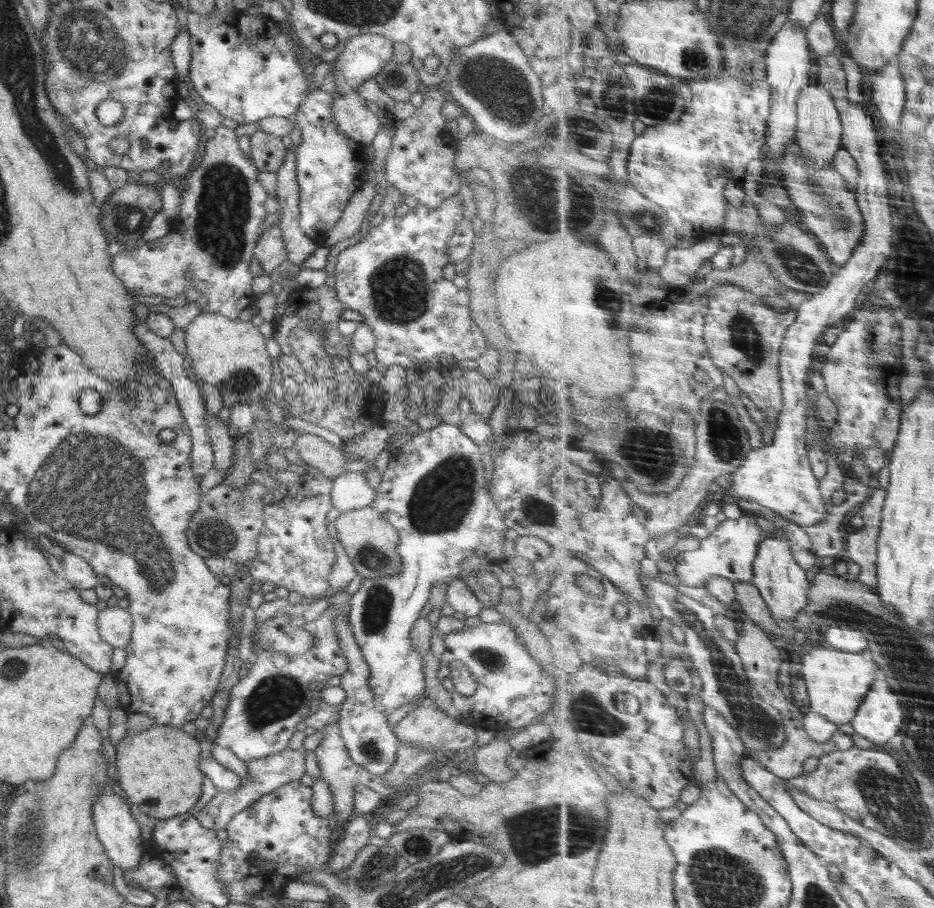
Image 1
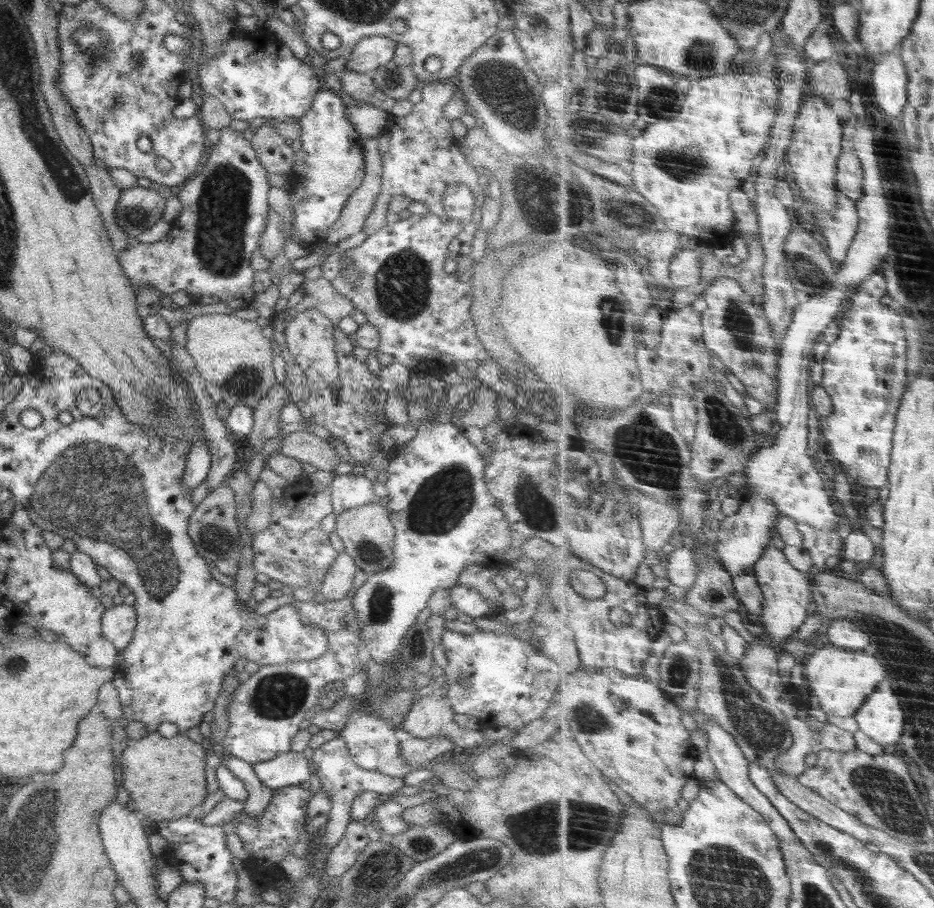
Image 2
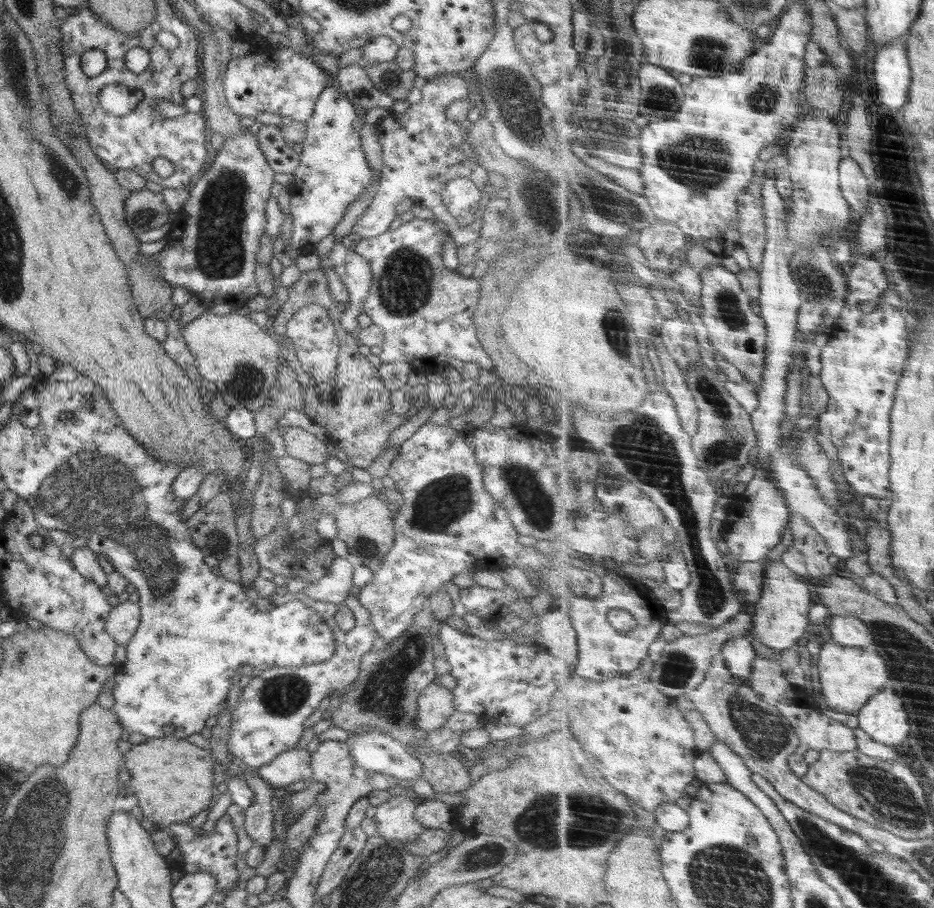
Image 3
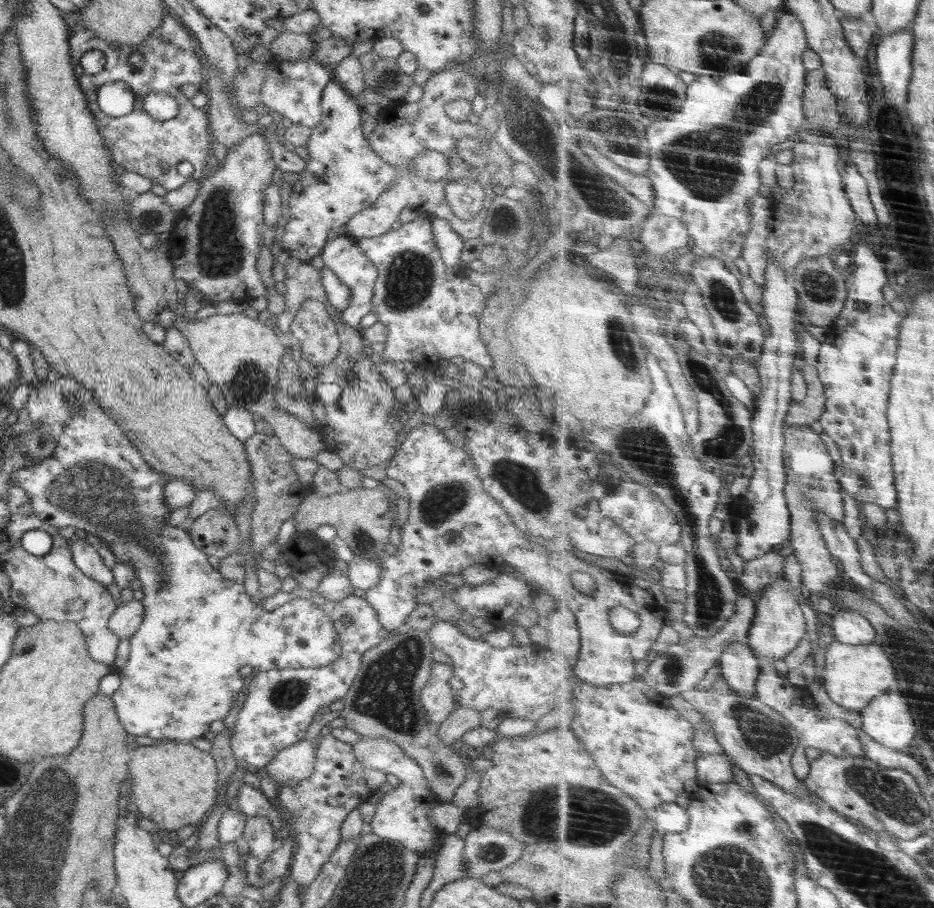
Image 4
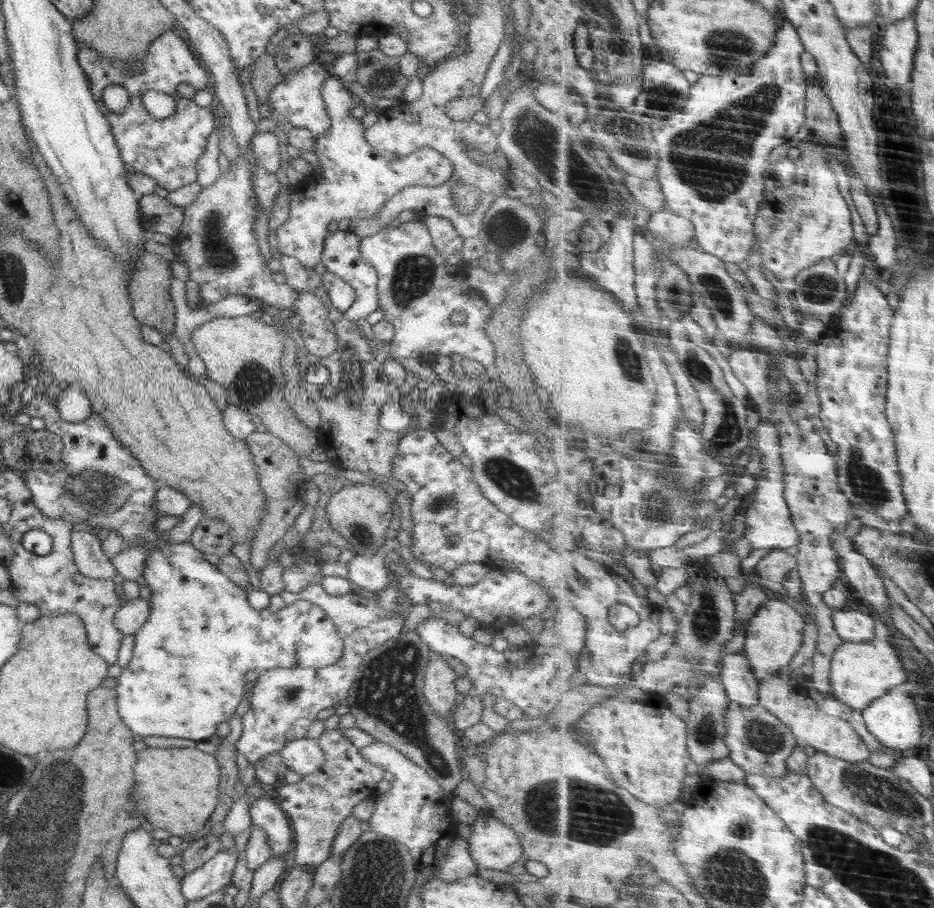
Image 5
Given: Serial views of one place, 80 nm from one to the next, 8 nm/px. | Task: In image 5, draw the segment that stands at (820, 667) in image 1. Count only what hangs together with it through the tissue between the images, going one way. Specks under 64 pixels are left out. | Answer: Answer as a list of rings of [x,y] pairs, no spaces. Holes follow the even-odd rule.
[[[891,637],[883,640],[875,638],[866,642],[846,641],[838,647],[833,658],[831,681],[834,698],[853,709],[868,709],[876,700],[887,696],[896,688],[903,688],[908,679],[907,668]]]

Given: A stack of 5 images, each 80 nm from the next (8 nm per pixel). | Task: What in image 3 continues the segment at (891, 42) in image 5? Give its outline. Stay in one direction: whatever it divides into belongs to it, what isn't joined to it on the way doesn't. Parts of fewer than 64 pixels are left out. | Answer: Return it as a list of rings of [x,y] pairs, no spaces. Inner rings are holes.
[[[895,40],[879,49],[875,61],[875,77],[879,100],[892,110],[900,110],[910,100],[912,68],[904,40]]]

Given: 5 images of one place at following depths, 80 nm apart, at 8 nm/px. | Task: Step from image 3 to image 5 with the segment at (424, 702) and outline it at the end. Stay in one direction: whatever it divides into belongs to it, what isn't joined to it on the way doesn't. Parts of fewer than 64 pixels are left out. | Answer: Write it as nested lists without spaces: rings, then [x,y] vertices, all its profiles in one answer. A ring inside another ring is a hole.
[[[432,654],[426,667],[423,696],[437,714],[449,715],[455,708],[458,692],[454,681],[459,676],[446,661],[438,659],[437,654]]]

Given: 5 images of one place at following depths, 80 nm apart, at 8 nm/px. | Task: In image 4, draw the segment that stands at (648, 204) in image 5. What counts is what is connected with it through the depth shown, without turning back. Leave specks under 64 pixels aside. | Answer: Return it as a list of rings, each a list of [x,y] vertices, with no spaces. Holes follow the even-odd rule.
[[[582,144],[584,152],[588,152],[588,156],[592,156],[592,160],[606,170],[614,180],[624,185],[632,194],[641,198],[644,202],[652,205],[653,200],[657,197],[654,190],[654,183],[648,175],[637,173],[616,164],[612,159],[606,158],[604,154],[600,154],[600,150],[594,144]]]

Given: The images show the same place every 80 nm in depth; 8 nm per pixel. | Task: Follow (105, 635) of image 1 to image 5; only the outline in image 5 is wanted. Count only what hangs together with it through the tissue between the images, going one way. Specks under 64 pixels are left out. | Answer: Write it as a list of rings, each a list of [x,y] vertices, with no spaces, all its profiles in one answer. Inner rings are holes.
[[[136,598],[123,601],[122,606],[114,616],[114,627],[124,636],[134,635],[144,626],[150,616],[150,600]]]

